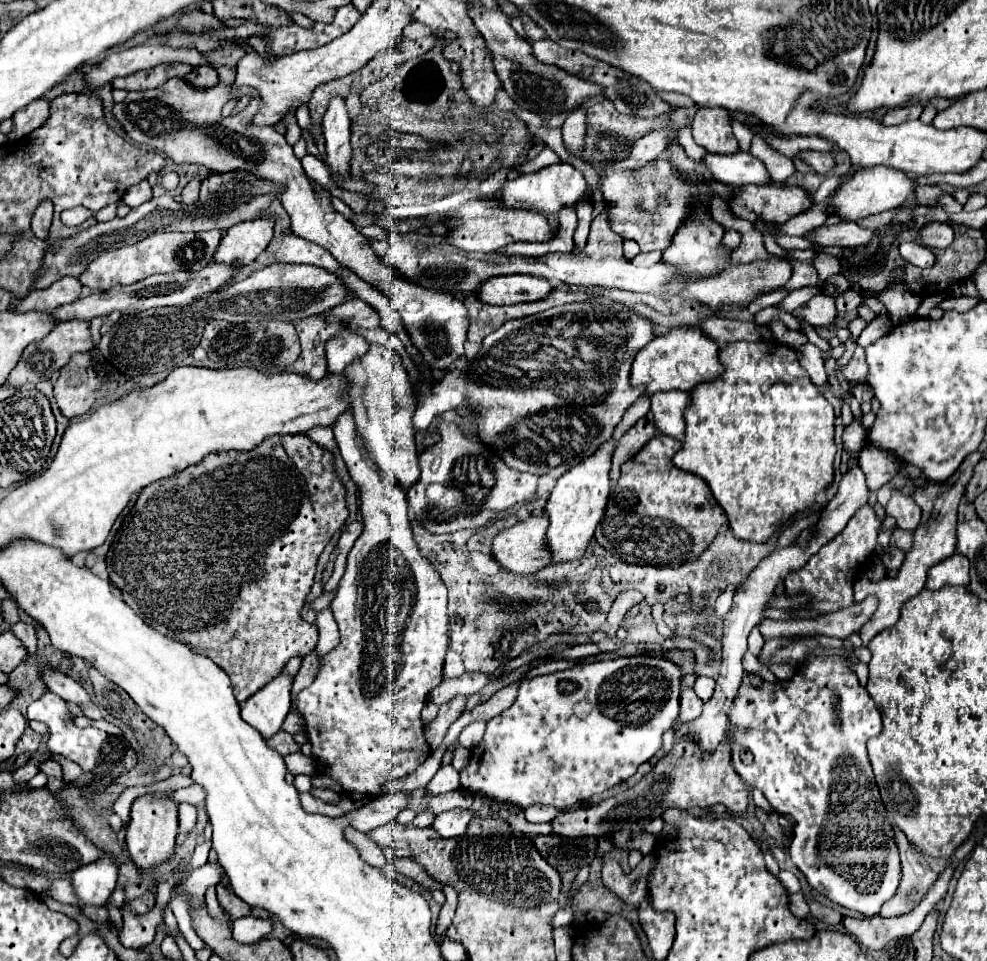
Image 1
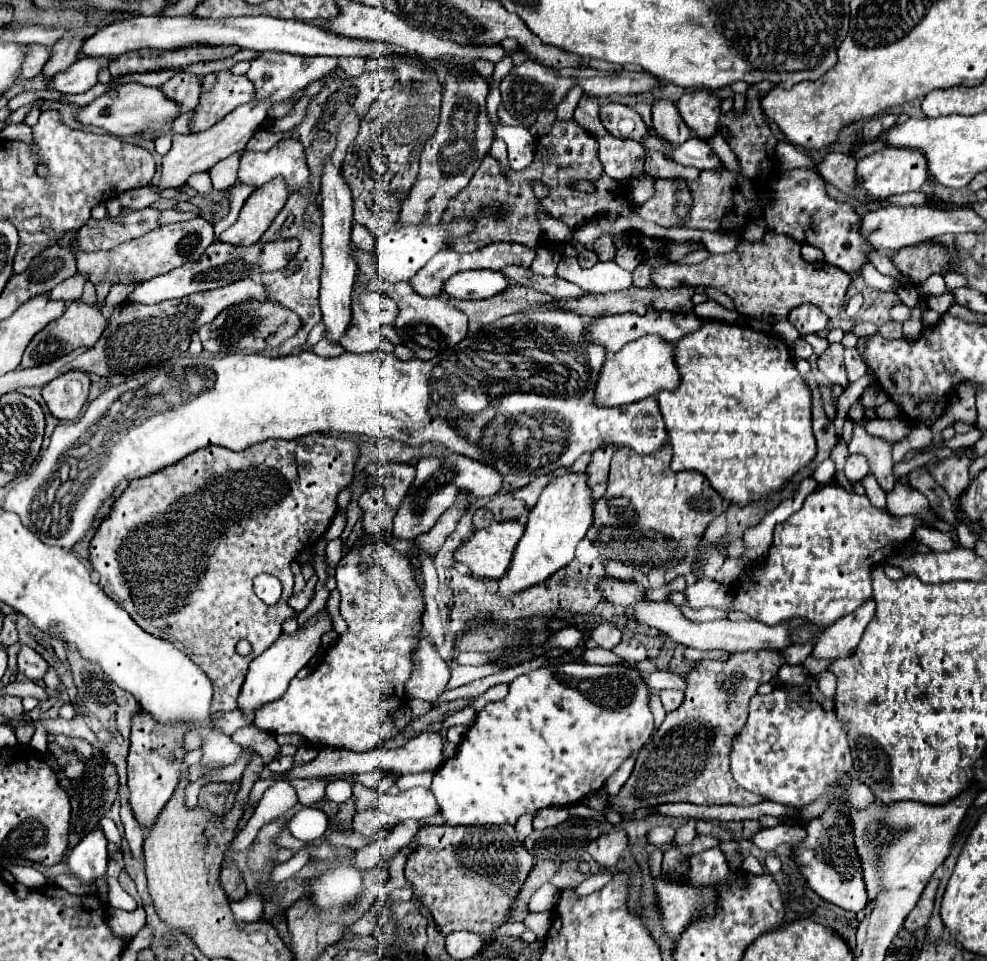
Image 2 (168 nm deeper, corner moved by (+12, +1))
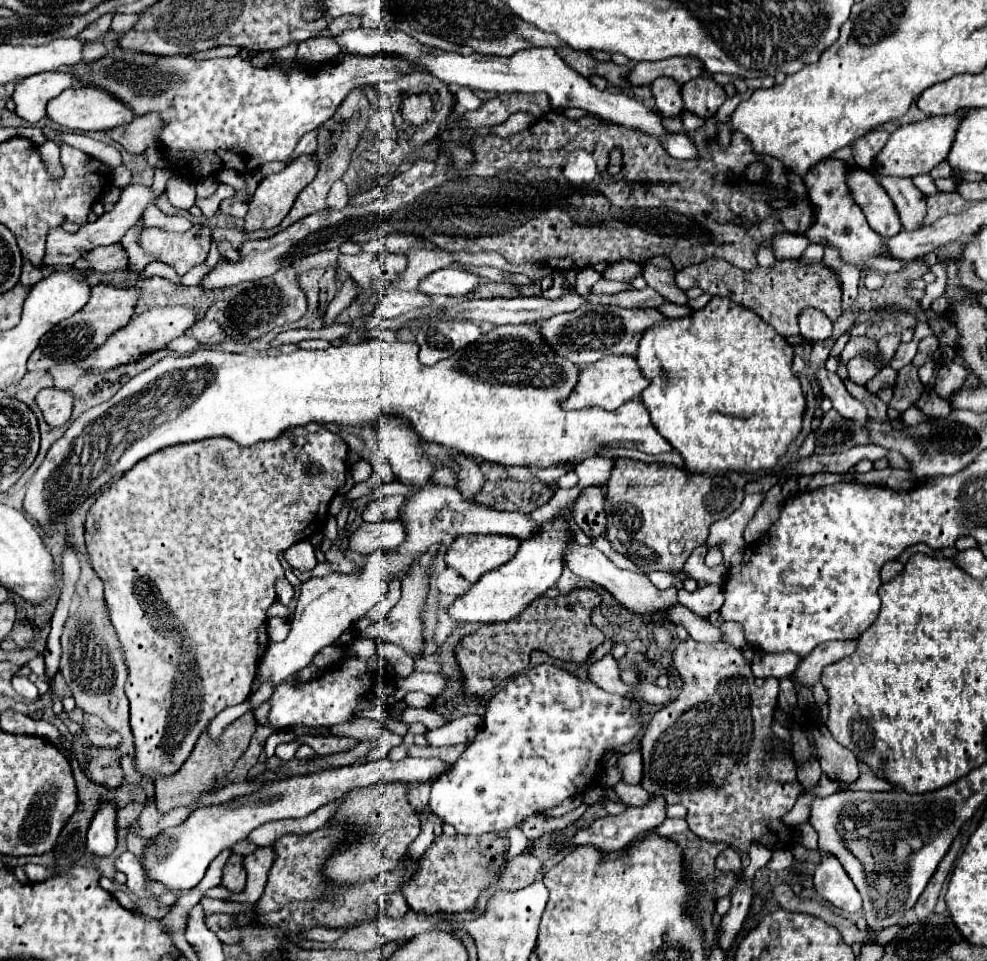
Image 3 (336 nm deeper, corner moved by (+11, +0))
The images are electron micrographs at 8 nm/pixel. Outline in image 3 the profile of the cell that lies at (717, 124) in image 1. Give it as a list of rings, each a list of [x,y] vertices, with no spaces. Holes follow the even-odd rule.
[[[711,77],[691,79],[681,87],[685,109],[697,117],[709,119],[715,115],[719,105],[725,103],[727,95],[721,85],[717,85]]]

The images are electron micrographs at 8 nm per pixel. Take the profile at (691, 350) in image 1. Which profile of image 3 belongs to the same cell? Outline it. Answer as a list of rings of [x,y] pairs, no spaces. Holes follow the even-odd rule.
[[[605,355],[605,359],[599,359],[597,363],[581,369],[579,383],[571,397],[563,403],[563,407],[569,409],[585,409],[585,407],[603,407],[605,411],[615,411],[623,403],[635,399],[641,395],[645,387],[649,387],[649,379],[643,377],[637,359],[631,355]]]

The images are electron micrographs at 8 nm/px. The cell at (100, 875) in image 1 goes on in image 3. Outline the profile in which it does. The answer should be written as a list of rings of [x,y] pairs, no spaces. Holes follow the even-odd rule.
[[[105,803],[101,811],[93,817],[87,831],[87,853],[93,857],[107,857],[115,851],[117,827],[115,827],[115,805]]]

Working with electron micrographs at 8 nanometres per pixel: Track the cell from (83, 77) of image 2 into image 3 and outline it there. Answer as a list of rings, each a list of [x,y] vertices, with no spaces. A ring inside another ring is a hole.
[[[67,69],[47,71],[47,73],[33,75],[29,79],[23,79],[21,83],[17,83],[17,89],[13,93],[15,113],[33,125],[41,117],[45,117],[47,113],[45,107],[53,97],[77,85],[79,85],[79,75]]]

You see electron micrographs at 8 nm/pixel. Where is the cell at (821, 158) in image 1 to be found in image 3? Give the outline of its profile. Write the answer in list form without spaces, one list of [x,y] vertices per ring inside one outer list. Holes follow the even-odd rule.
[[[851,167],[851,171],[847,171],[845,183],[853,201],[863,209],[871,229],[883,237],[893,237],[901,231],[897,209],[881,187],[879,179],[861,167]]]

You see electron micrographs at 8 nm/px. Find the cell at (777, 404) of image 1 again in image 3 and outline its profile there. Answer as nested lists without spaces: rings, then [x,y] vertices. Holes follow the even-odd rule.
[[[715,297],[711,299],[703,309],[695,311],[691,317],[681,317],[681,319],[665,319],[665,323],[659,323],[651,331],[645,331],[639,343],[637,351],[637,361],[647,379],[651,379],[651,385],[641,393],[645,407],[649,409],[651,423],[655,429],[673,445],[675,451],[681,453],[685,461],[685,469],[691,473],[709,473],[709,475],[729,475],[731,471],[737,473],[747,473],[747,475],[759,475],[765,471],[773,471],[779,459],[787,453],[789,445],[795,441],[795,437],[803,429],[803,411],[805,411],[805,397],[801,391],[799,377],[791,371],[793,363],[793,347],[787,343],[785,337],[781,337],[773,327],[763,323],[755,313],[743,309],[741,305],[725,299],[725,297]]]

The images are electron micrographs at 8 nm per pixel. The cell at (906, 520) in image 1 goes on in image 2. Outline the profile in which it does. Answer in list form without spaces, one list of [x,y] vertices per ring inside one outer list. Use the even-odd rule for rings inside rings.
[[[848,418],[848,422],[852,422],[852,440],[848,444],[850,454],[862,454],[868,458],[870,464],[870,472],[878,478],[880,486],[888,492],[894,488],[896,478],[892,474],[892,442],[878,438],[878,436],[870,436],[864,426],[852,418]]]

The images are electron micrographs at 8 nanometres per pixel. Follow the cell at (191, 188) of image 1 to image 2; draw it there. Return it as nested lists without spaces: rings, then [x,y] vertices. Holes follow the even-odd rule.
[[[168,209],[162,211],[159,218],[159,224],[163,226],[163,225],[173,224],[177,222],[188,221],[198,216],[199,214],[194,211],[180,213],[172,209]]]

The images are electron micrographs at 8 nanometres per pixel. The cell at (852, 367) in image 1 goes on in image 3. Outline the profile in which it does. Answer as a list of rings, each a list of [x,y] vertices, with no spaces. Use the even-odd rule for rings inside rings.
[[[853,357],[853,359],[849,359],[847,371],[849,371],[849,379],[855,381],[857,385],[865,385],[871,377],[877,375],[875,365],[869,359],[865,359],[865,357]]]

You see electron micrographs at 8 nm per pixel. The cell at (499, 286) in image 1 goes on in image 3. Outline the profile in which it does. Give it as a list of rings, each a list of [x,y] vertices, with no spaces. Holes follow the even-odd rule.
[[[445,267],[431,273],[425,281],[421,281],[419,291],[427,295],[449,295],[449,297],[465,297],[479,285],[479,277],[467,269]]]

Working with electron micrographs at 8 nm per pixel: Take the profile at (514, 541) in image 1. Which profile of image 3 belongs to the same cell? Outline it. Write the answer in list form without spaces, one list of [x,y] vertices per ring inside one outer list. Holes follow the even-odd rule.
[[[461,535],[445,555],[445,563],[475,583],[485,573],[505,565],[519,547],[519,539],[509,535]]]

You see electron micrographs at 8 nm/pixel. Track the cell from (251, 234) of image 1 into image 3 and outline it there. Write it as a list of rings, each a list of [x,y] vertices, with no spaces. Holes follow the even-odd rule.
[[[305,155],[305,159],[295,159],[281,173],[273,173],[273,175],[265,177],[259,183],[257,191],[253,193],[253,199],[249,201],[249,211],[245,215],[245,233],[277,227],[283,221],[283,217],[289,213],[289,209],[291,209],[295,197],[299,195],[299,191],[315,179],[315,173],[317,173],[317,169],[313,167],[313,157]]]

